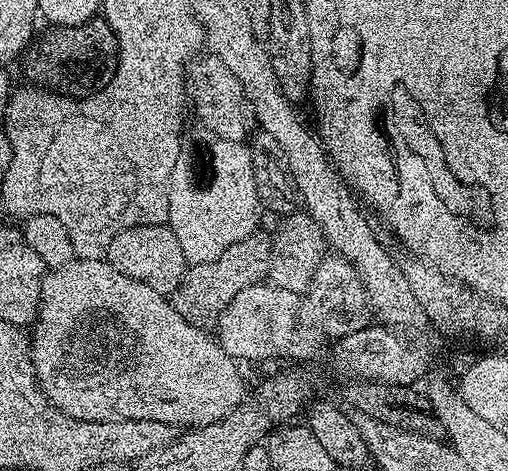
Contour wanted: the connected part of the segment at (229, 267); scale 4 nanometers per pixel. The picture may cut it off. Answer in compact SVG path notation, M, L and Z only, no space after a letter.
M256 231L246 241L238 241L221 251L221 255L209 263L191 265L175 292L170 294L169 300L185 323L198 329L214 330L225 307L229 307L229 303L233 303L233 299L237 299L245 287L253 287L268 280L270 262L270 236L266 232Z

